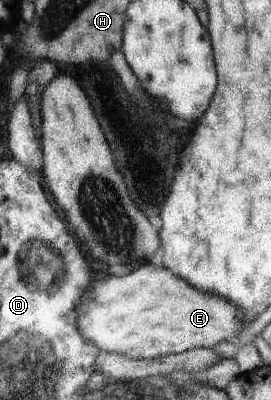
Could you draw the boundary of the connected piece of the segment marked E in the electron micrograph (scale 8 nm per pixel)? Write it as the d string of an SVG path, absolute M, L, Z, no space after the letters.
M146 264L122 278L110 276L96 280L92 302L84 306L79 324L85 337L101 351L118 352L134 360L153 360L156 356L176 354L188 348L213 349L235 343L250 320L244 318L228 298L202 294L166 268Z

